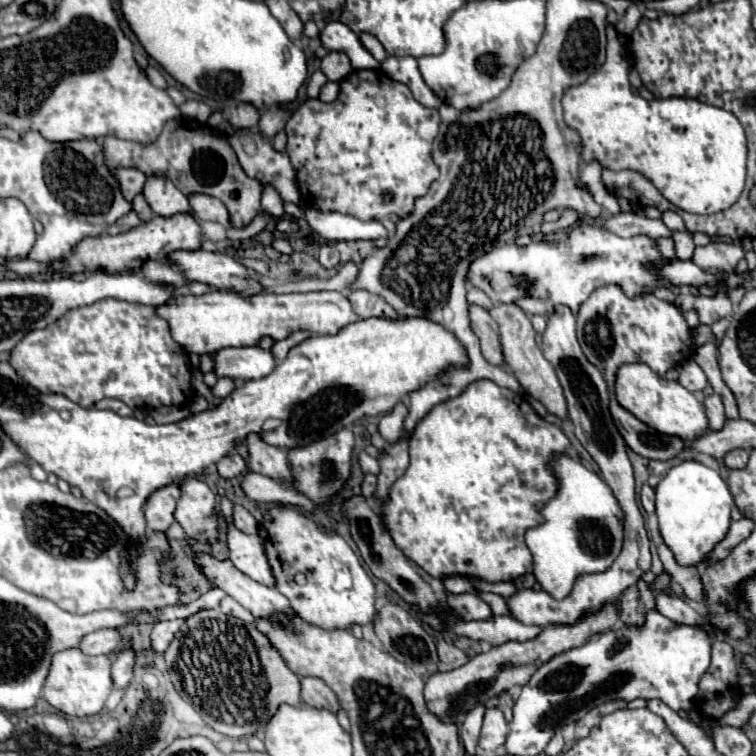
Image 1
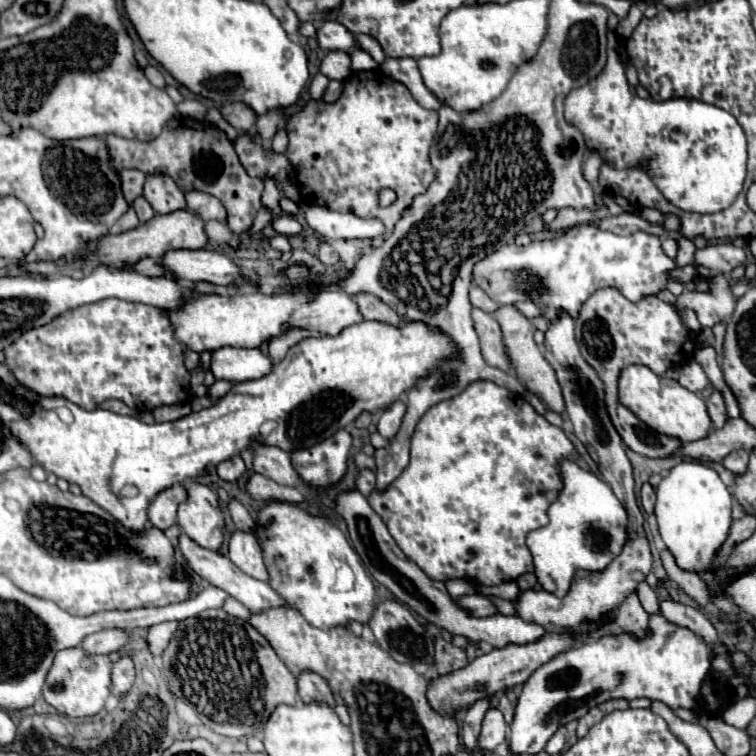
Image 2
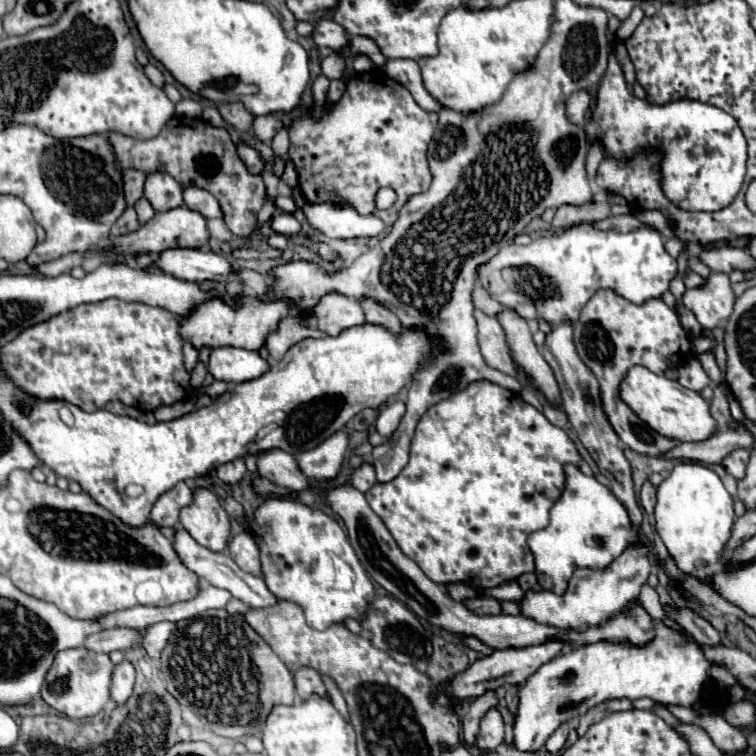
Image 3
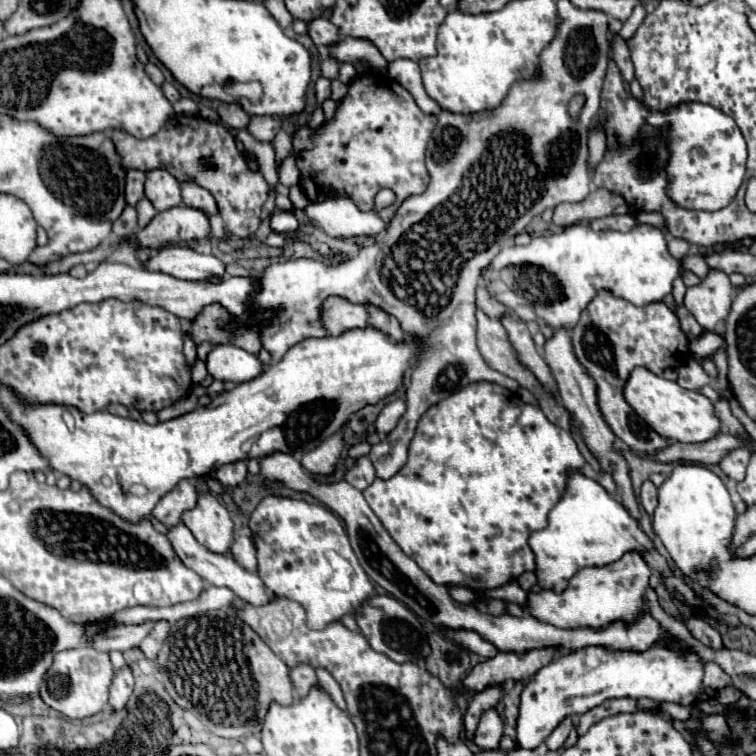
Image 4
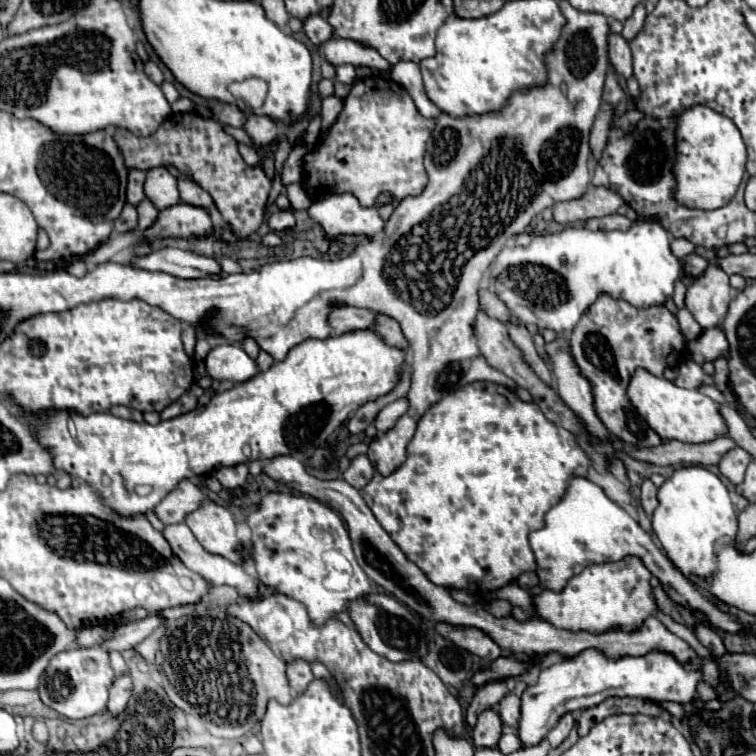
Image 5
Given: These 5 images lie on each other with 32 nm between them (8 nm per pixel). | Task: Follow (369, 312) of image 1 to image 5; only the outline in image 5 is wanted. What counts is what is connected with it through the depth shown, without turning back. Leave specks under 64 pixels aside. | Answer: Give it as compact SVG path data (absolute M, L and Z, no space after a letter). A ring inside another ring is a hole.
M378 314L374 330L388 346L394 346L394 348L400 348L400 350L408 348L408 342L406 342L406 338L402 334L402 328L400 328L400 324L394 318Z

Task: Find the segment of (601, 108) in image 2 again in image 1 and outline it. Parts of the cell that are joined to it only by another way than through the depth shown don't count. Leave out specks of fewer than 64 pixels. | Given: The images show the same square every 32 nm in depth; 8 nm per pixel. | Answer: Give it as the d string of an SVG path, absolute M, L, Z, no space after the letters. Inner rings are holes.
M608 26L608 50L606 50L606 62L602 64L602 68L598 68L592 76L588 77L588 80L581 85L569 88L562 100L562 107L564 110L564 121L570 128L578 130L578 134L582 136L582 160L588 162L588 160L598 160L602 166L606 168L612 168L612 170L638 170L642 172L646 178L650 178L654 182L654 186L664 194L666 200L670 200L674 206L682 208L684 212L694 212L694 214L714 214L714 212L720 212L720 210L726 210L730 208L742 188L744 188L744 178L746 178L746 136L744 136L744 128L740 126L740 122L736 120L734 114L722 110L722 108L716 108L716 106L710 106L710 104L704 104L700 100L692 100L692 98L669 98L669 99L653 99L646 100L640 98L638 94L632 92L632 86L630 86L630 80L628 80L628 70L630 70L630 60L626 56L628 52L628 42L626 36L620 36L612 26Z

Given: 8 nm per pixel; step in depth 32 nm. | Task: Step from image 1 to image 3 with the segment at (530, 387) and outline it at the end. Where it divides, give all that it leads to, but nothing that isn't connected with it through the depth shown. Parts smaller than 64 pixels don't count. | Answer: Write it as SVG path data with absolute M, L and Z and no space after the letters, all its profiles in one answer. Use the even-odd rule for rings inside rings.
M504 308L496 318L506 332L506 340L508 340L508 346L512 350L512 356L514 356L514 362L518 364L518 368L534 378L532 386L538 388L548 398L548 402L560 406L560 390L558 390L556 378L554 378L548 362L540 356L540 352L532 340L528 322L524 318L520 318L514 310L508 310L508 308Z

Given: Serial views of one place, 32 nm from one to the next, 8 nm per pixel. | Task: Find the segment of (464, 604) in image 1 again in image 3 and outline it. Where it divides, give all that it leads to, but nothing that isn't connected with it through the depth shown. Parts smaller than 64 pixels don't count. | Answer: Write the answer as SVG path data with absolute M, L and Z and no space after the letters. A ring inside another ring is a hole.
M472 598L466 606L478 614L502 614L502 606L496 598Z

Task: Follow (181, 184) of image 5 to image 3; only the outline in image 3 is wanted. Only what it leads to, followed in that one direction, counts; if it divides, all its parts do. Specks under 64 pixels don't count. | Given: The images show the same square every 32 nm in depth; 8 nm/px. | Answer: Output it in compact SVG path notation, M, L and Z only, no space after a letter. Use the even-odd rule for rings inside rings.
M194 184L190 186L184 186L182 188L182 194L184 194L184 204L196 212L200 212L204 218L216 218L216 216L222 216L222 210L220 210L220 204L218 200L202 190L202 188L196 188Z

